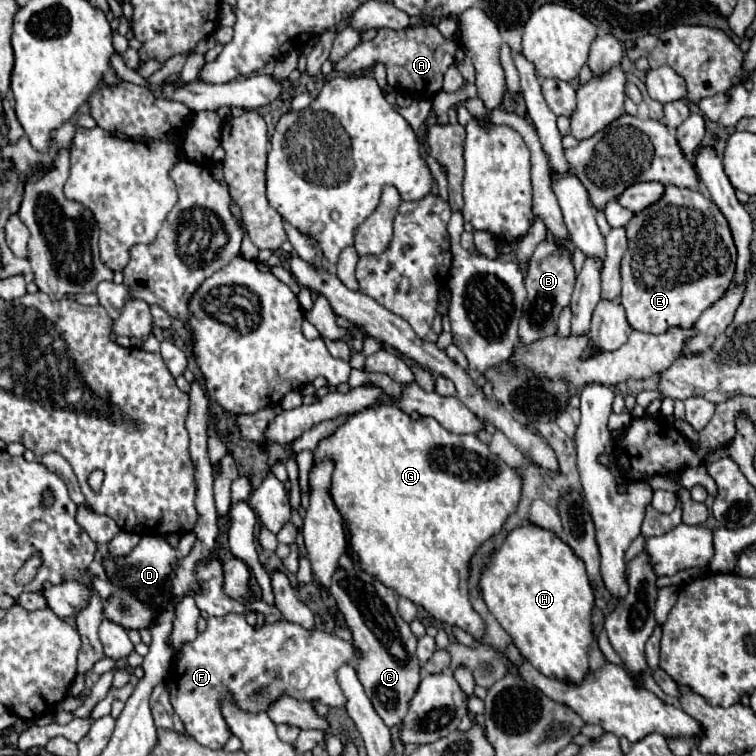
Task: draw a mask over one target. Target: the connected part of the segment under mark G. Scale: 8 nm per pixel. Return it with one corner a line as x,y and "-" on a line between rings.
378,406
378,408
366,408
354,416
350,416
344,424
340,424
336,428
334,434
322,438
314,450
314,464
332,460
334,462
334,472
332,472
332,484
330,484
330,496
342,516
342,522
346,526
348,532
348,546
350,550
356,554
358,558
358,566
362,572
374,576
378,582
382,582
386,588
392,588
398,596
404,596
408,600
412,600
414,604
422,606
428,614
432,614
436,620
450,624
450,626
458,626
464,632
468,632
476,642
484,640
486,634
486,624
484,620
474,612
470,600
468,600
468,562
472,558
472,554
476,552
476,548
488,540
492,534
500,532
502,524
506,522
508,514
512,514
516,510
516,504
520,500
520,476
516,474
514,468
506,466
496,454
490,454
488,446
482,444
474,434
452,434
446,428
442,428
436,420
432,418
410,418
408,414
400,412
396,406

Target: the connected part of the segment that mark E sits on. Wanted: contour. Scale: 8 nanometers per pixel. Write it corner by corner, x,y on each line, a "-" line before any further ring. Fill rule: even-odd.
666,186
664,196
648,208
636,212
626,224
628,248
622,258
622,298
620,304
626,310
632,330
660,334
670,326
690,328
700,314
712,306
732,284
736,274
736,246
728,226
728,220
714,204
710,196
698,190

